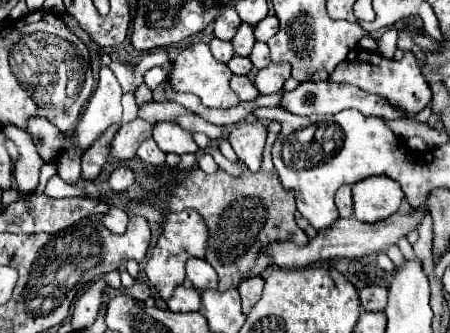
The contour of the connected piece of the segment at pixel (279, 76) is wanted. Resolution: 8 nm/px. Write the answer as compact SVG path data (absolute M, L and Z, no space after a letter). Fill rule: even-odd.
M269 64L255 76L255 86L261 94L275 94L283 88L283 82L291 76L289 64Z

